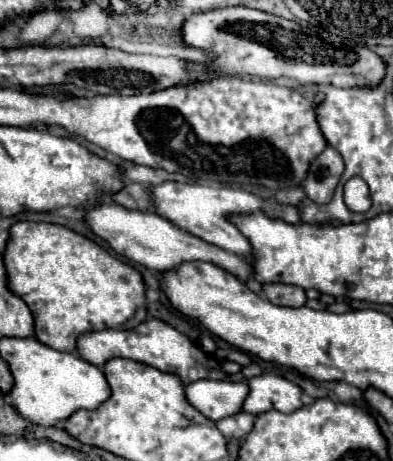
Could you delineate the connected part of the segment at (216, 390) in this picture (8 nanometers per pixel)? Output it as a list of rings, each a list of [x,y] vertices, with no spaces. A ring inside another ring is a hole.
[[[197,380],[185,386],[185,396],[189,404],[213,422],[237,414],[247,394],[249,388],[245,382]]]

